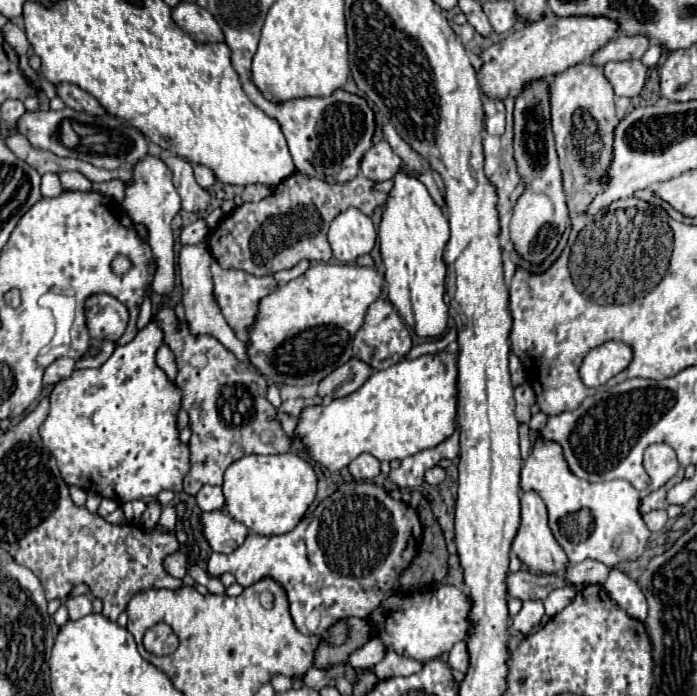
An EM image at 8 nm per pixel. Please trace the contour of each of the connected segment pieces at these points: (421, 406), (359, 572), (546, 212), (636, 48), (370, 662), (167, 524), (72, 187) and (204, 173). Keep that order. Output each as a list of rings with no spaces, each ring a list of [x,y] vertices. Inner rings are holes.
[[[441,351],[437,355],[423,355],[413,361],[399,361],[389,369],[375,371],[357,391],[347,397],[333,399],[327,405],[305,407],[297,419],[295,437],[289,437],[291,447],[297,453],[307,453],[307,457],[315,463],[321,463],[329,471],[339,471],[347,467],[357,455],[371,453],[379,461],[405,459],[417,451],[431,449],[447,439],[455,429],[455,413],[457,413],[457,355]]]
[[[345,483],[333,495],[323,499],[311,515],[303,517],[299,525],[285,535],[257,535],[249,533],[245,543],[237,547],[233,553],[211,553],[207,561],[207,573],[211,577],[221,577],[223,573],[233,573],[237,583],[249,587],[257,583],[261,577],[275,579],[287,593],[291,603],[291,617],[295,627],[303,635],[325,633],[327,627],[335,621],[347,617],[369,617],[369,613],[391,595],[397,577],[411,565],[415,555],[419,553],[423,537],[423,527],[417,511],[405,501],[395,501],[383,487],[373,483]],[[319,611],[321,623],[315,631],[309,631],[305,621],[307,617]]]
[[[551,79],[531,81],[515,97],[515,133],[513,133],[513,155],[517,163],[517,173],[523,179],[525,191],[513,207],[513,217],[509,223],[511,241],[519,255],[531,263],[541,263],[555,247],[561,233],[567,227],[569,213],[565,205],[565,193],[561,187],[559,159],[555,153],[555,141],[551,131],[551,105],[549,105],[549,83]]]
[[[619,33],[617,37],[613,37],[613,41],[609,41],[601,49],[597,49],[597,53],[591,55],[591,63],[597,67],[603,67],[609,61],[641,59],[643,53],[647,51],[647,47],[649,47],[647,37],[627,37],[627,35]]]
[[[371,637],[361,649],[357,649],[349,655],[349,663],[357,669],[367,669],[367,667],[375,667],[383,657],[385,657],[385,653],[383,653],[381,639]]]
[[[167,505],[167,507],[163,509],[161,519],[159,519],[159,525],[161,525],[163,529],[169,529],[169,531],[175,529],[175,525],[177,525],[177,513],[175,513],[175,507]]]
[[[65,171],[65,173],[59,173],[59,177],[63,183],[63,189],[69,189],[69,191],[89,191],[91,189],[91,181],[77,171]]]
[[[197,165],[195,167],[195,179],[197,179],[197,183],[201,185],[201,187],[205,187],[205,189],[209,189],[217,179],[215,179],[215,175],[213,175],[213,171],[209,169],[209,167],[205,167],[205,165]]]

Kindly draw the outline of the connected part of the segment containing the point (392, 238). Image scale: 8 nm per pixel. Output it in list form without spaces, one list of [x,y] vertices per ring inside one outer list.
[[[401,165],[393,177],[393,189],[387,193],[387,201],[383,205],[383,217],[379,223],[379,251],[385,265],[389,301],[419,337],[437,337],[447,327],[449,307],[443,301],[447,271],[443,263],[443,249],[447,239],[447,215],[433,201],[427,187],[415,179],[405,165]]]

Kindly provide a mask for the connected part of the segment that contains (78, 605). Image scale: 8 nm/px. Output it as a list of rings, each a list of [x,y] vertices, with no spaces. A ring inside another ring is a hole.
[[[67,595],[63,603],[65,603],[71,619],[81,619],[91,613],[91,599],[87,595],[77,595],[77,597]]]

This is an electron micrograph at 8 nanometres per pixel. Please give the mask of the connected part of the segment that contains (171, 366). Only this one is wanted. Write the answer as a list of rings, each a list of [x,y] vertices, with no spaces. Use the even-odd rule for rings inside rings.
[[[165,343],[157,349],[157,365],[167,373],[167,377],[169,377],[171,381],[175,381],[175,373],[177,373],[175,355],[171,353],[171,349],[169,349]]]

